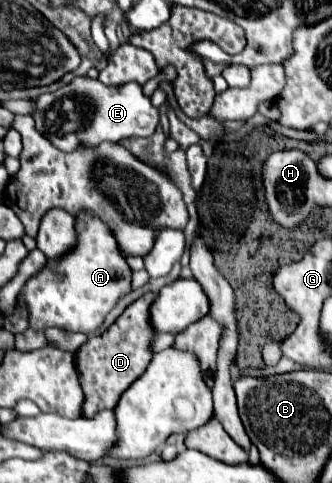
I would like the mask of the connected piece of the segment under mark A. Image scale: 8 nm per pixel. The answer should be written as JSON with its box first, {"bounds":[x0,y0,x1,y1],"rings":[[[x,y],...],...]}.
{"bounds":[19,211,133,335],"rings":[[[81,211],[75,217],[75,231],[75,245],[65,255],[47,259],[45,267],[39,269],[19,293],[19,299],[27,307],[27,323],[35,331],[57,327],[65,333],[89,335],[105,321],[105,315],[117,301],[131,293],[133,271],[127,265],[113,231],[93,211]]]}

